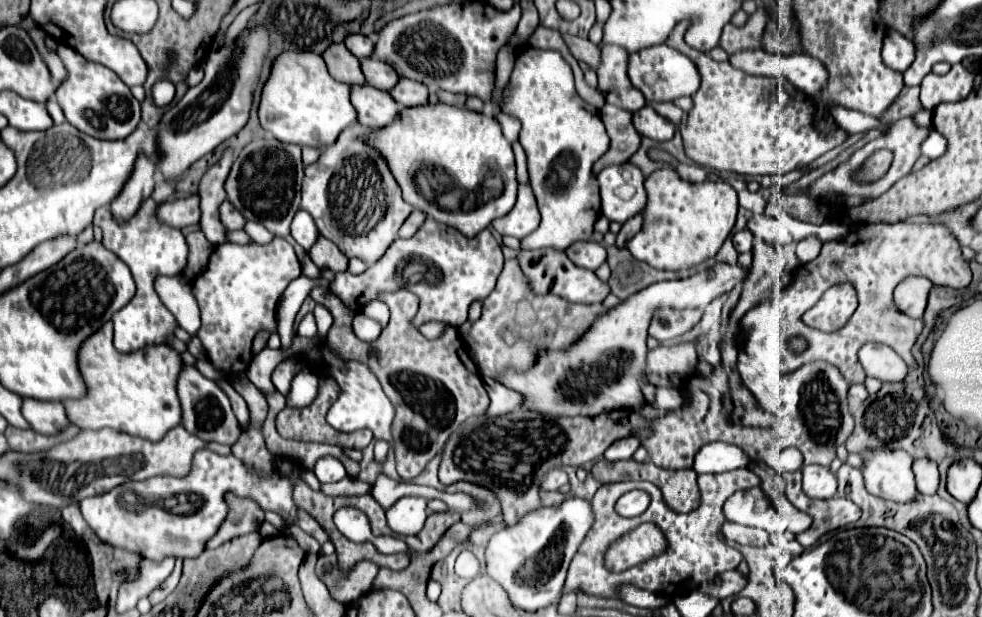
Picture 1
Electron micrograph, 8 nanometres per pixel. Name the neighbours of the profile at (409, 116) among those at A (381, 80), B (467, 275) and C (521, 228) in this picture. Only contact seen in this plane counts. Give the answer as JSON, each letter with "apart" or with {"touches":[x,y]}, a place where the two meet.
{"A":"apart","B":{"touches":[456,229]},"C":{"touches":[507,211]}}

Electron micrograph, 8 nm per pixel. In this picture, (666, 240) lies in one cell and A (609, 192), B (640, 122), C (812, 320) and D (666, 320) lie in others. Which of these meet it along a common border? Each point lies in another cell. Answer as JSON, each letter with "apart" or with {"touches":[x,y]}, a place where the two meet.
{"A":{"touches":[646,193]},"B":"apart","C":"apart","D":"apart"}

